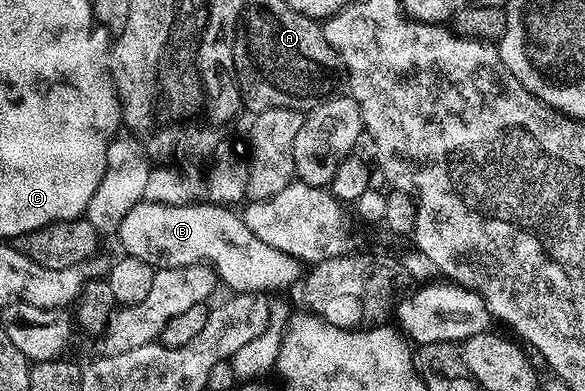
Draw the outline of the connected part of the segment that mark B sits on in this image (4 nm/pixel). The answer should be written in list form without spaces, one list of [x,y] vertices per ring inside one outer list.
[[[140,202],[130,212],[126,212],[126,220],[122,220],[118,231],[118,239],[124,245],[124,254],[138,256],[138,260],[146,260],[146,264],[156,267],[157,270],[166,268],[186,268],[211,264],[221,283],[229,286],[229,291],[237,294],[259,294],[268,290],[287,291],[302,277],[302,262],[294,255],[288,255],[262,240],[244,223],[239,213],[232,211],[224,204],[211,204],[212,206],[171,206],[157,202]]]

